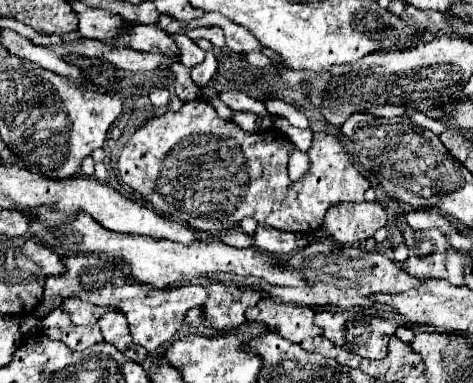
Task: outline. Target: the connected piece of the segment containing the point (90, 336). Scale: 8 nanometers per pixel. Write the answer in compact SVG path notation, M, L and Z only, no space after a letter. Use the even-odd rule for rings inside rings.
M61 308L53 310L43 320L43 334L51 340L63 342L69 350L85 350L101 340L97 326L77 326Z

